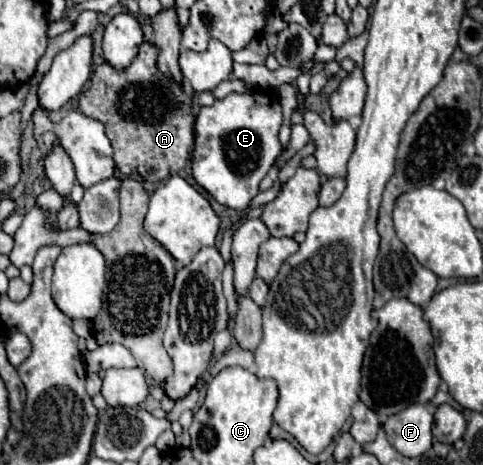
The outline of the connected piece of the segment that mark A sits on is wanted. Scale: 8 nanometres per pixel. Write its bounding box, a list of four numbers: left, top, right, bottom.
[79,40,193,182]

